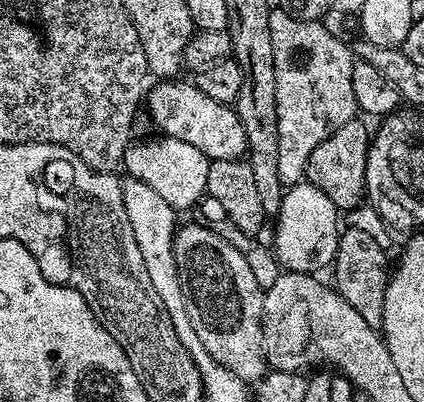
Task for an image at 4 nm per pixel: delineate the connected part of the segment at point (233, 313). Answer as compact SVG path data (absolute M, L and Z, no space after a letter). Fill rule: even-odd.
M182 224L173 236L173 254L179 271L179 283L183 287L183 295L187 299L187 315L191 315L191 327L195 327L195 335L199 335L199 343L207 347L207 355L231 371L246 383L257 383L267 372L265 349L263 347L263 327L261 312L263 311L263 291L259 283L255 283L255 275L251 267L247 267L247 259L231 243L223 239L218 230L206 224Z

